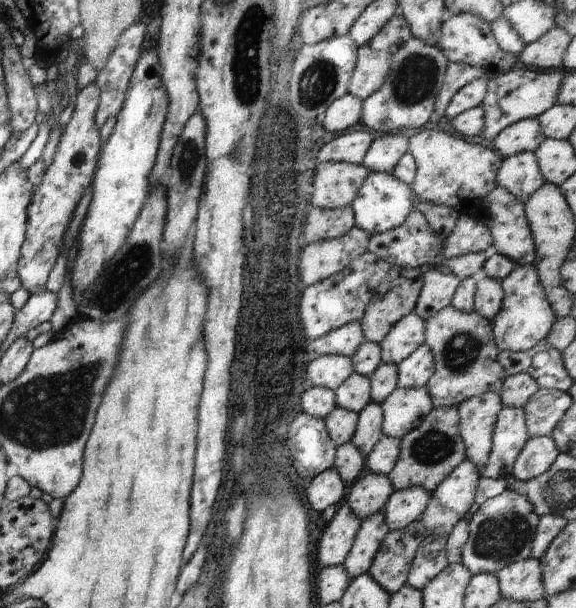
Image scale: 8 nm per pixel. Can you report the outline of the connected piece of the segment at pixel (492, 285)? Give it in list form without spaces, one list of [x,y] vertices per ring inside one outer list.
[[[485,275],[478,276],[474,295],[474,311],[489,321],[501,309],[504,291],[500,280],[491,279]]]

